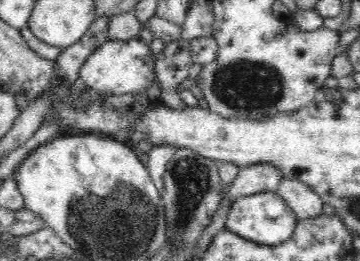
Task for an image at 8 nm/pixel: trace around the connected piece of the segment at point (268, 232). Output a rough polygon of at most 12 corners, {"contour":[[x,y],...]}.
{"contour":[[276,192],[238,197],[225,236],[279,245],[298,219]]}

